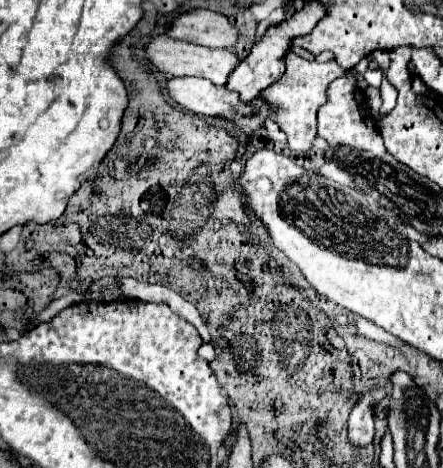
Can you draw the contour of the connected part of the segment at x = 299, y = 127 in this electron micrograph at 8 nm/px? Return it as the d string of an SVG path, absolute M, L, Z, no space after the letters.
M289 52L287 54L287 76L283 76L279 82L275 82L273 86L261 92L261 100L267 104L273 122L277 122L279 128L285 132L287 144L291 150L305 152L311 148L317 136L317 110L327 100L329 84L341 74L345 74L345 70L335 60L319 64L319 62L303 60L295 56L293 52Z

